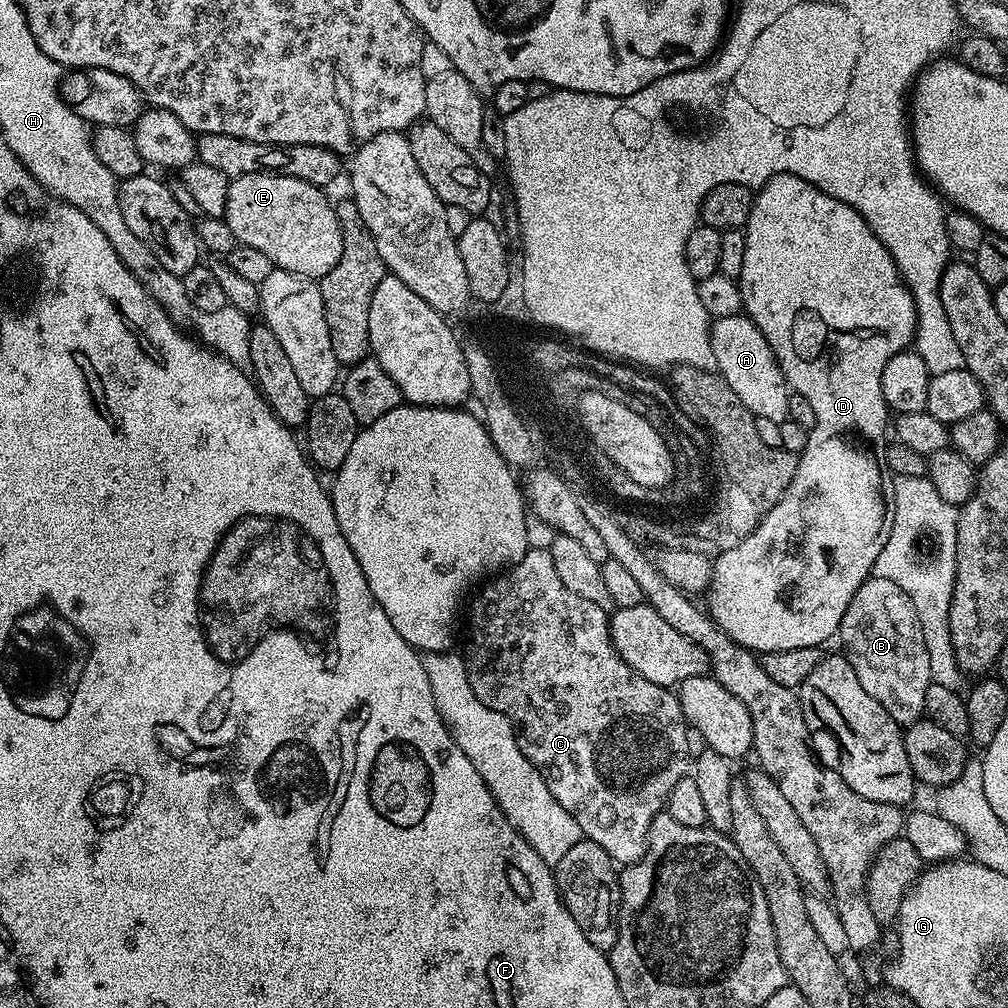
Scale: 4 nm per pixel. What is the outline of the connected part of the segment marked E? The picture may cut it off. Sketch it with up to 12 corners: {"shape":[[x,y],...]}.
{"shape":[[228,181],[222,219],[275,267],[319,281],[344,235],[325,189]]}

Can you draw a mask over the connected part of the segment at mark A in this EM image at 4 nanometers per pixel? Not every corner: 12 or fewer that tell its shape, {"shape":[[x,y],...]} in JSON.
{"shape":[[748,315],[712,320],[716,365],[779,424],[788,383]]}

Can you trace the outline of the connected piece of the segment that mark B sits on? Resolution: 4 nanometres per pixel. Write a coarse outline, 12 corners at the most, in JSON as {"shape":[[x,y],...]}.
{"shape":[[869,576],[838,640],[901,726],[933,683],[914,602]]}

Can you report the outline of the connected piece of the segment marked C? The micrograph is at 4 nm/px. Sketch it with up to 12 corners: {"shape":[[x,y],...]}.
{"shape":[[547,547],[489,579],[468,677],[616,865],[689,775],[679,695]]}

